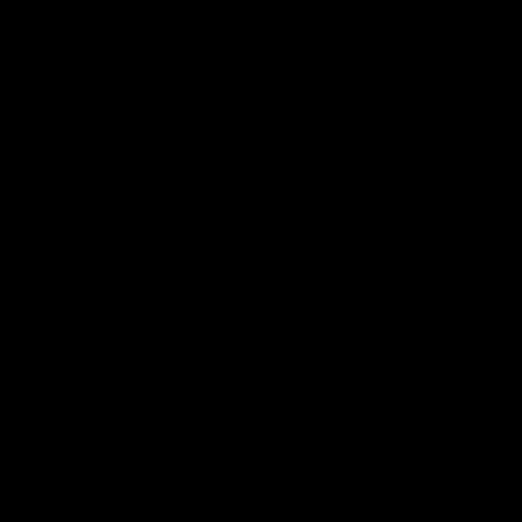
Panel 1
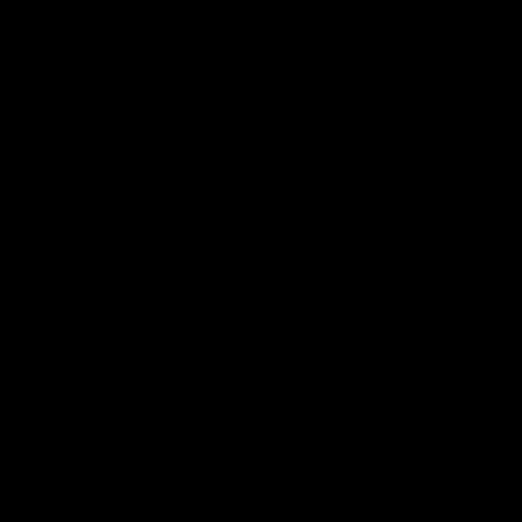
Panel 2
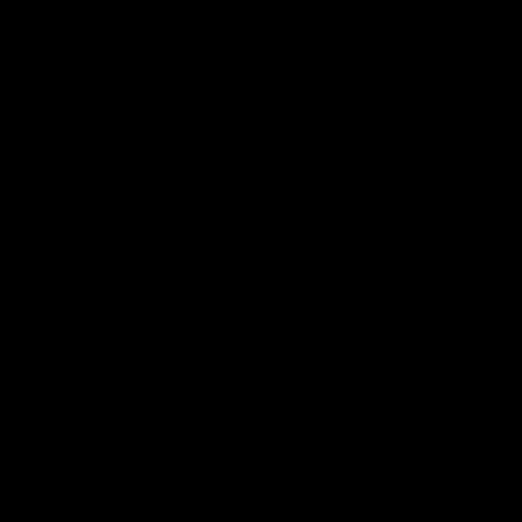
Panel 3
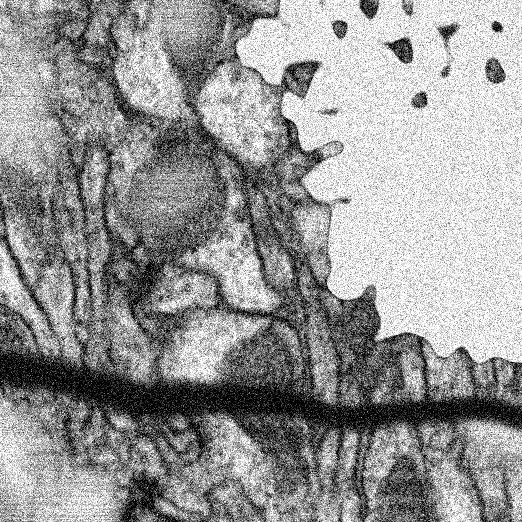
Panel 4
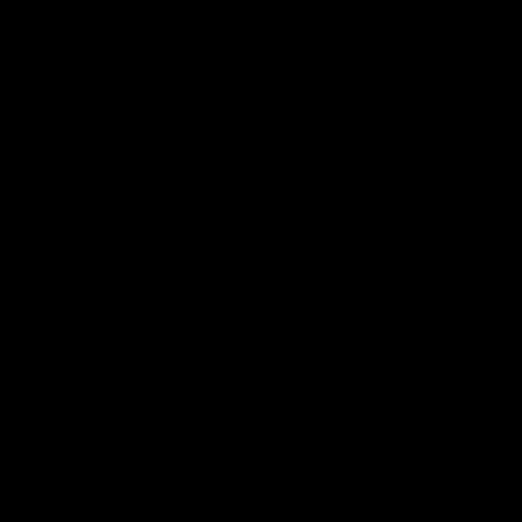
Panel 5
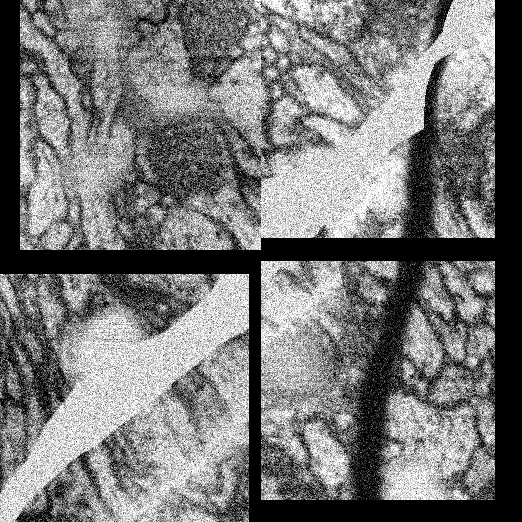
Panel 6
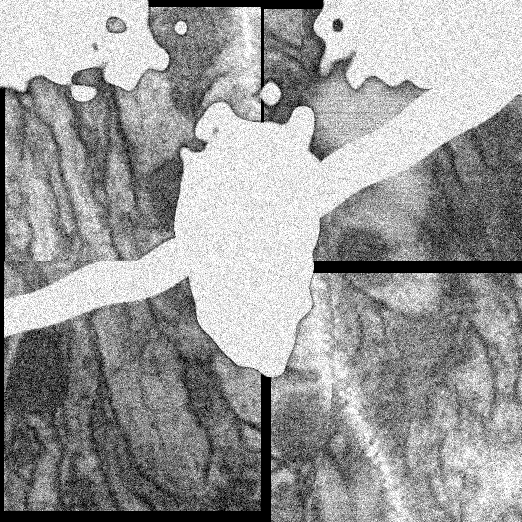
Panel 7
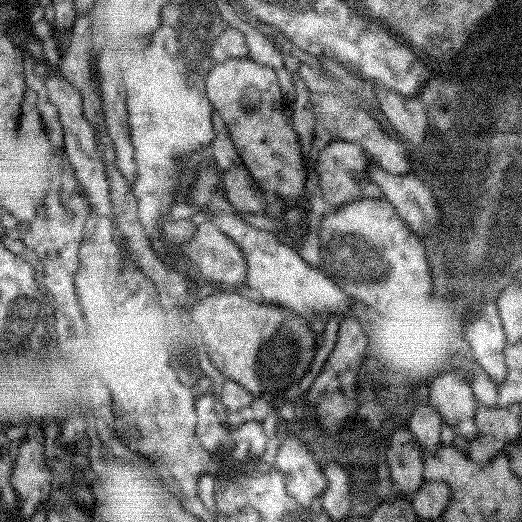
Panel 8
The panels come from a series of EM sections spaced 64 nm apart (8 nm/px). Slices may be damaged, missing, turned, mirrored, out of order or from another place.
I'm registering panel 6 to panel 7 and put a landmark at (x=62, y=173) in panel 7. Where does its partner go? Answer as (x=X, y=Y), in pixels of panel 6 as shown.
(x=67, y=139)

